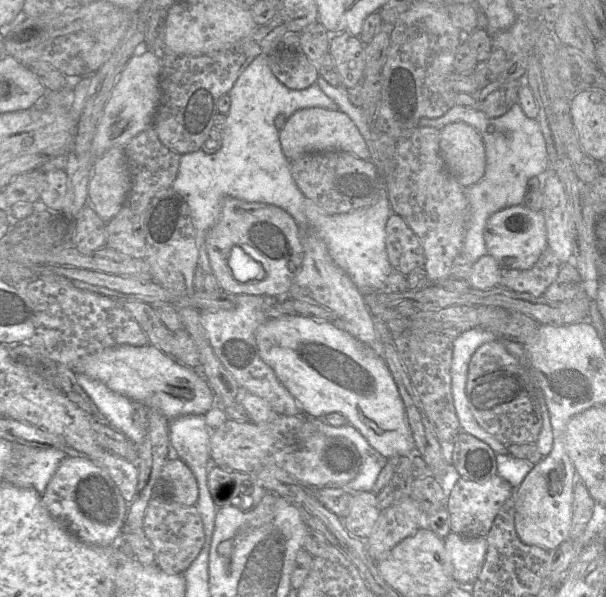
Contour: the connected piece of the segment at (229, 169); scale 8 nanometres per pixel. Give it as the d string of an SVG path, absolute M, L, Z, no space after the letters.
M267 54L257 56L239 75L228 95L231 106L227 113L227 121L222 131L221 148L213 154L207 154L201 149L181 155L179 170L171 188L173 188L187 202L196 228L196 243L199 250L199 259L205 274L211 273L210 261L206 249L206 235L209 229L219 218L223 199L232 196L247 202L267 203L287 211L301 228L315 232L325 243L333 261L345 271L354 284L362 292L378 291L385 287L385 281L393 270L386 251L385 227L392 208L388 200L387 191L372 205L356 209L347 213L327 214L312 200L307 198L295 184L290 170L290 160L284 155L279 133L274 121L279 115L289 118L294 112L319 107L328 110L338 110L338 105L329 98L317 83L303 90L293 90L282 84L271 71Z

